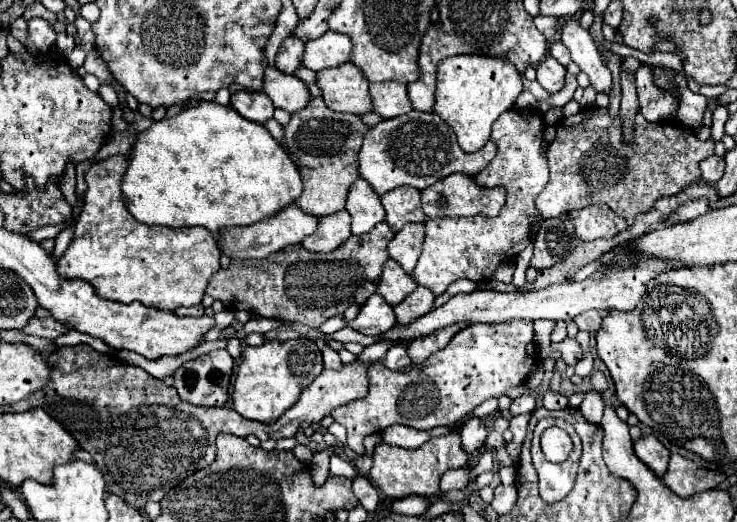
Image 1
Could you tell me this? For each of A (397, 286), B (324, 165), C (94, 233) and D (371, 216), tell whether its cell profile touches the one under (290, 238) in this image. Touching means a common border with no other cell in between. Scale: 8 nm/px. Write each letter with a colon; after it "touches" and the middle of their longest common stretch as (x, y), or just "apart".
A: apart
B: touches (306, 211)
C: touches (218, 244)
D: apart

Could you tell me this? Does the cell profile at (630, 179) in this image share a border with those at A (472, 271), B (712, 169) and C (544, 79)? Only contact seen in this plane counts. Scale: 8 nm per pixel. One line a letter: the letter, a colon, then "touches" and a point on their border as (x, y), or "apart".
A: touches (545, 186)
B: touches (700, 163)
C: apart

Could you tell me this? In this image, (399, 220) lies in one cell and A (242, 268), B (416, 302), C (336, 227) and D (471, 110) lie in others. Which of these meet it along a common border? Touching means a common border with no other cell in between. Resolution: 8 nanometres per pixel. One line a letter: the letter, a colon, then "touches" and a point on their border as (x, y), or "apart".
A: touches (389, 225)
B: apart
C: apart
D: apart

